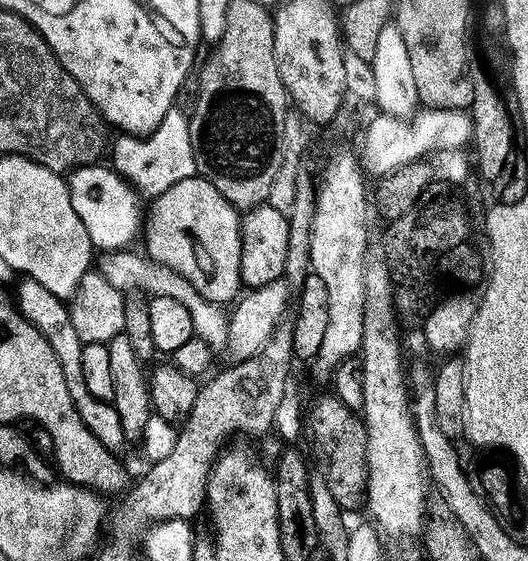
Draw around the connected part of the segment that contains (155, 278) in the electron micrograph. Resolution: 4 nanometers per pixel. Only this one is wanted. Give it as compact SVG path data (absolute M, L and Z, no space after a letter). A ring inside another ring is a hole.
M123 249L102 254L101 261L99 259L97 263L97 271L111 285L122 291L141 290L152 296L173 297L180 304L183 304L191 315L194 336L208 344L210 350L224 350L228 346L229 339L229 323L226 312L223 313L224 310L218 304L208 302L190 282L173 270L159 266L146 256L142 255L141 257L132 251L131 249Z

